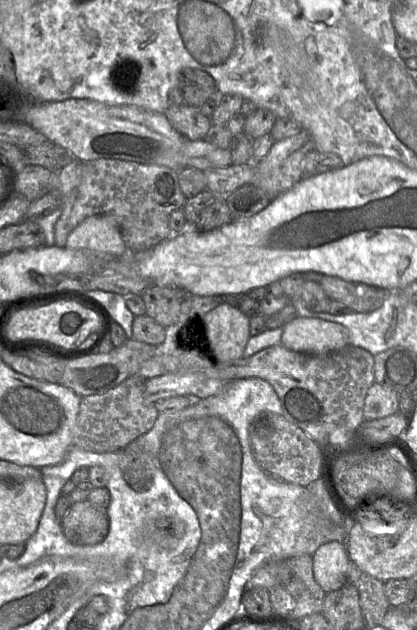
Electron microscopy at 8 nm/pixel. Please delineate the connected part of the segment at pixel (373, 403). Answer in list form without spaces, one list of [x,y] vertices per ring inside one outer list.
[[[374,383],[368,390],[363,406],[364,421],[373,421],[388,417],[398,412],[398,393],[379,383]]]

